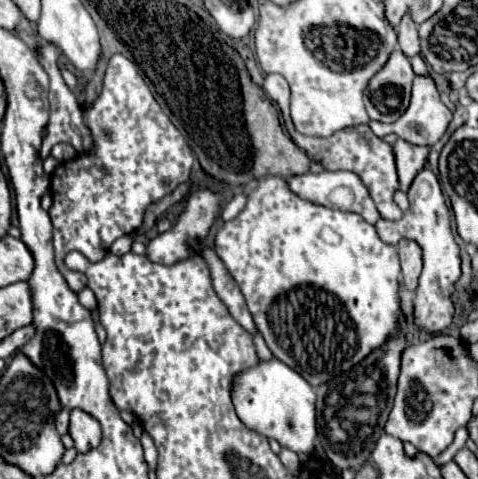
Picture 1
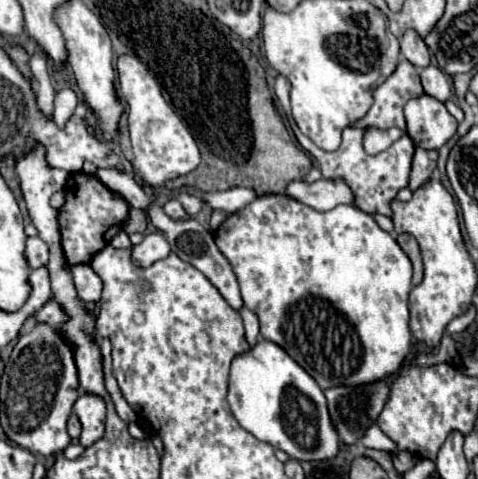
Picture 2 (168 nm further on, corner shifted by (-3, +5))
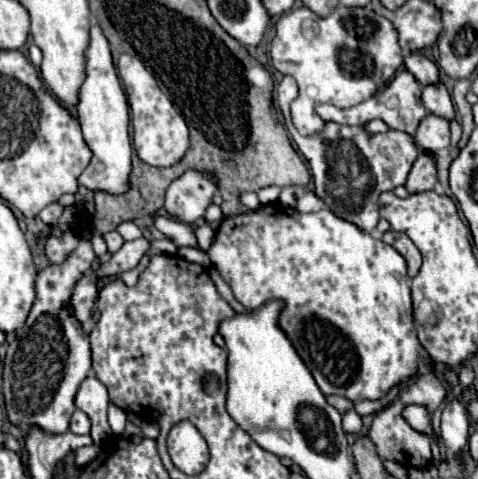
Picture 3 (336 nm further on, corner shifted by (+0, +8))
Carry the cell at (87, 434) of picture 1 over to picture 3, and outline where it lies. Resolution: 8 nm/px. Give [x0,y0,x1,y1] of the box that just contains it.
[75,376,113,444]

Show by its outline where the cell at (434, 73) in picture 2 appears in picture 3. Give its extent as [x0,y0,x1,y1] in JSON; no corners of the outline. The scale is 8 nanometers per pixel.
[423,84,455,122]

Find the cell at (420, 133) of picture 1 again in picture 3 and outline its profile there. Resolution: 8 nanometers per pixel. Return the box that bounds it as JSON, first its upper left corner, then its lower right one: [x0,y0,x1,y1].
[415,114,449,152]

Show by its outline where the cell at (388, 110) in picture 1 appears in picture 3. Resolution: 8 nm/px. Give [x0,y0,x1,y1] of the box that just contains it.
[315,70,427,134]

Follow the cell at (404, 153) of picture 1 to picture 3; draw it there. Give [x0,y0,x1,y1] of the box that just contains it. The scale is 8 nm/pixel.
[405,152,437,194]

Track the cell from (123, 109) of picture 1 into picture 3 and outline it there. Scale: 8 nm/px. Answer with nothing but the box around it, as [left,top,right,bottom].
[117,54,189,166]

